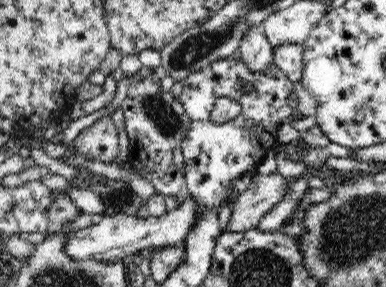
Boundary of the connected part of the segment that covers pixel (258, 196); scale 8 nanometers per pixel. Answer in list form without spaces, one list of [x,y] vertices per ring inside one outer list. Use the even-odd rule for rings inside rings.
[[[276,172],[274,175],[256,175],[252,177],[252,182],[246,191],[236,193],[232,198],[231,215],[224,232],[245,232],[257,227],[258,222],[268,211],[284,197],[290,182],[284,176]]]

